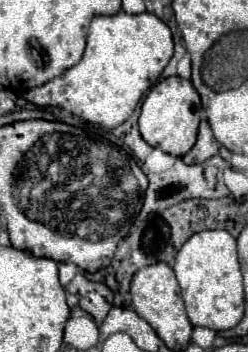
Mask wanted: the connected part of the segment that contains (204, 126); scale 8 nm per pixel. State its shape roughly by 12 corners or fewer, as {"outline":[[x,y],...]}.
{"outline":[[209,124],[199,126],[195,146],[183,156],[185,164],[209,160],[219,154]]}

